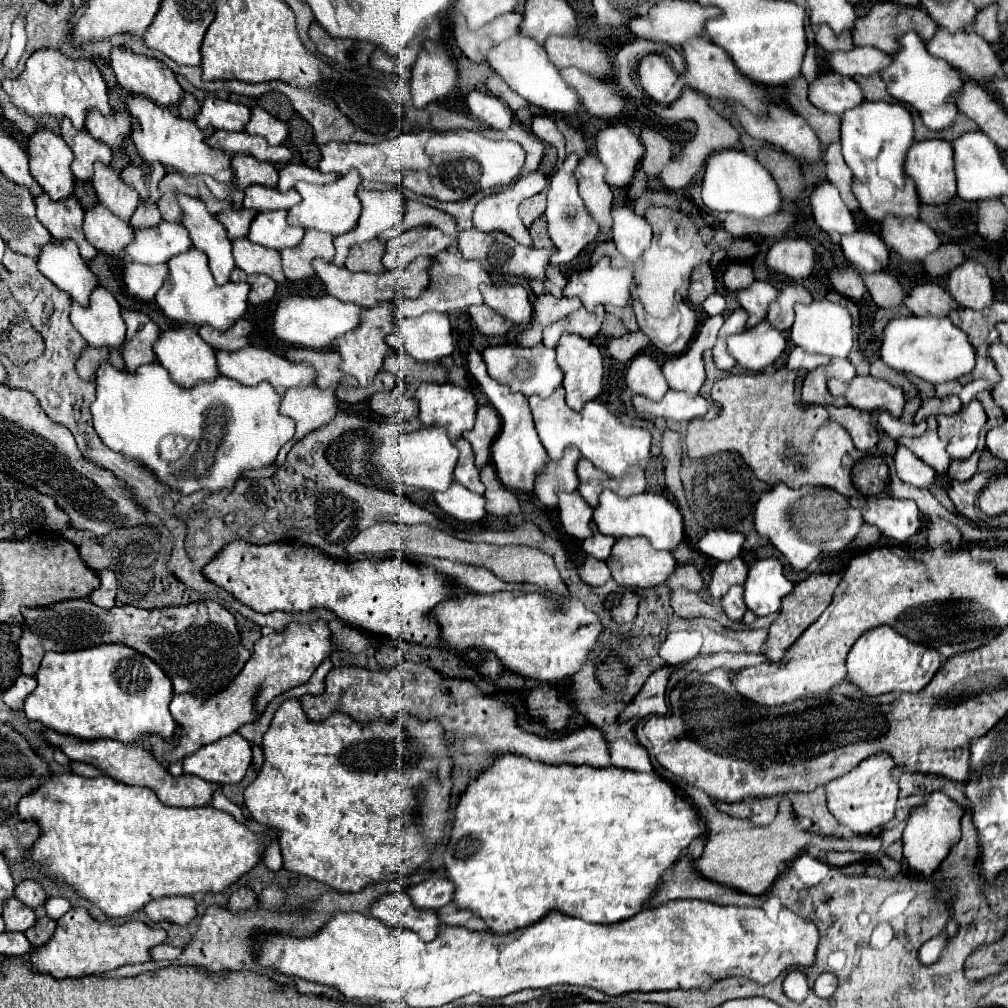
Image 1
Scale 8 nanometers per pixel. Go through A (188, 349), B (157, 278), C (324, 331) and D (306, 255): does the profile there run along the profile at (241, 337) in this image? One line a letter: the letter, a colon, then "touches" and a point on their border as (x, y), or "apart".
A: touches (204, 339)
B: apart
C: apart
D: apart

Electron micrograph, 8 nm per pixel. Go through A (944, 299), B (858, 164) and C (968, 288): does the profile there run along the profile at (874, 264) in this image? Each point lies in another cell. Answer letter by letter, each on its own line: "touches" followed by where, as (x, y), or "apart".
A: apart
B: apart
C: apart

